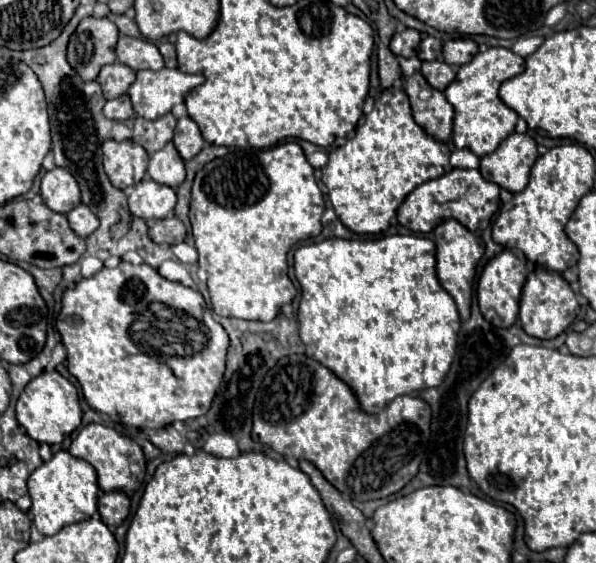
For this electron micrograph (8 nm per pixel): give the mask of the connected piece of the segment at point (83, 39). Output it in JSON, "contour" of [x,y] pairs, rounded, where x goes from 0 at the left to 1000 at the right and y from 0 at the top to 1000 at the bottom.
{"contour":[[[149,28],[133,39],[112,82],[112,110],[119,110],[119,121],[133,124],[139,146],[159,142],[176,114],[196,107],[196,64],[196,46],[180,32]]]}

